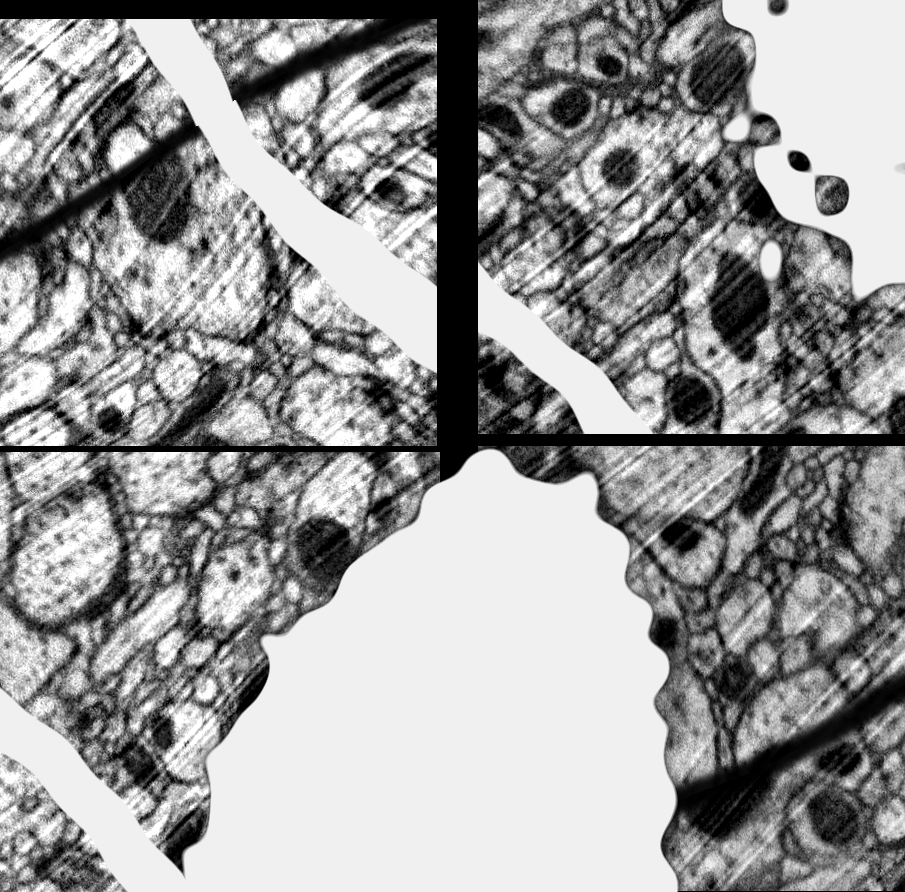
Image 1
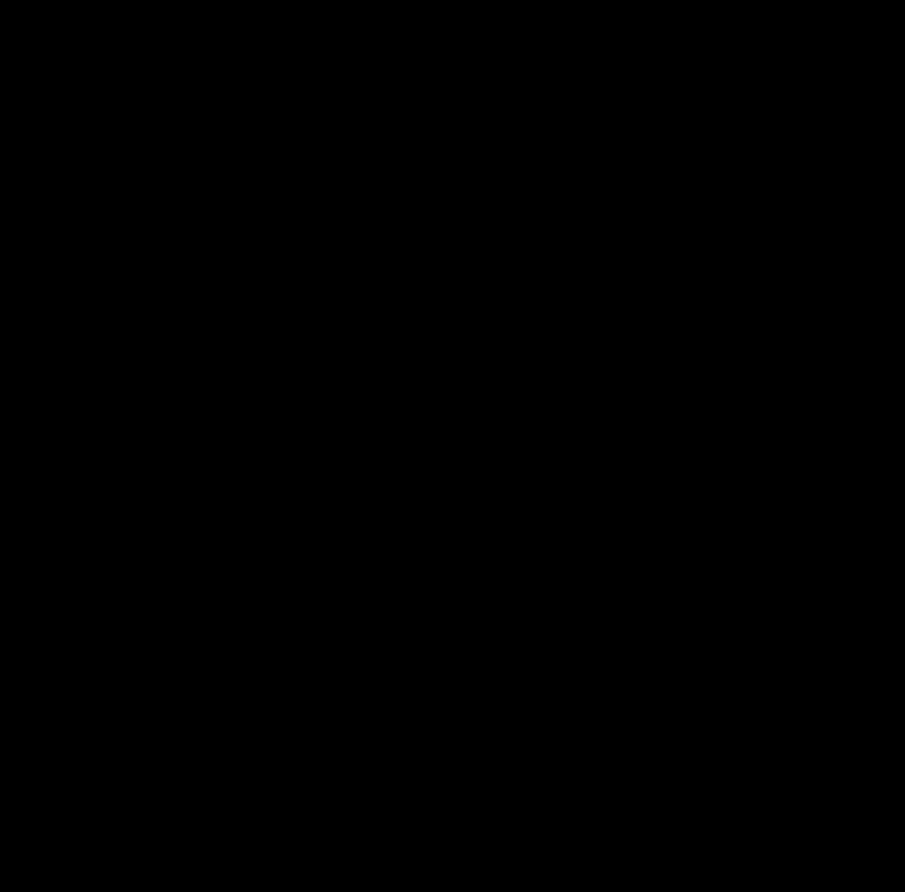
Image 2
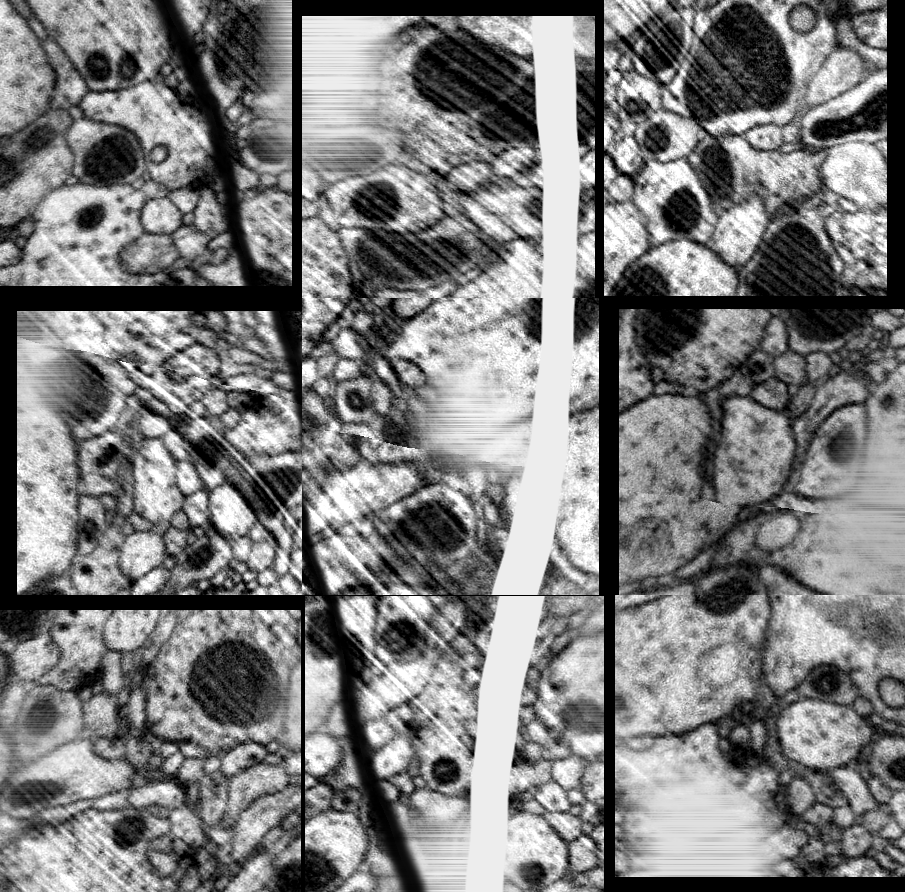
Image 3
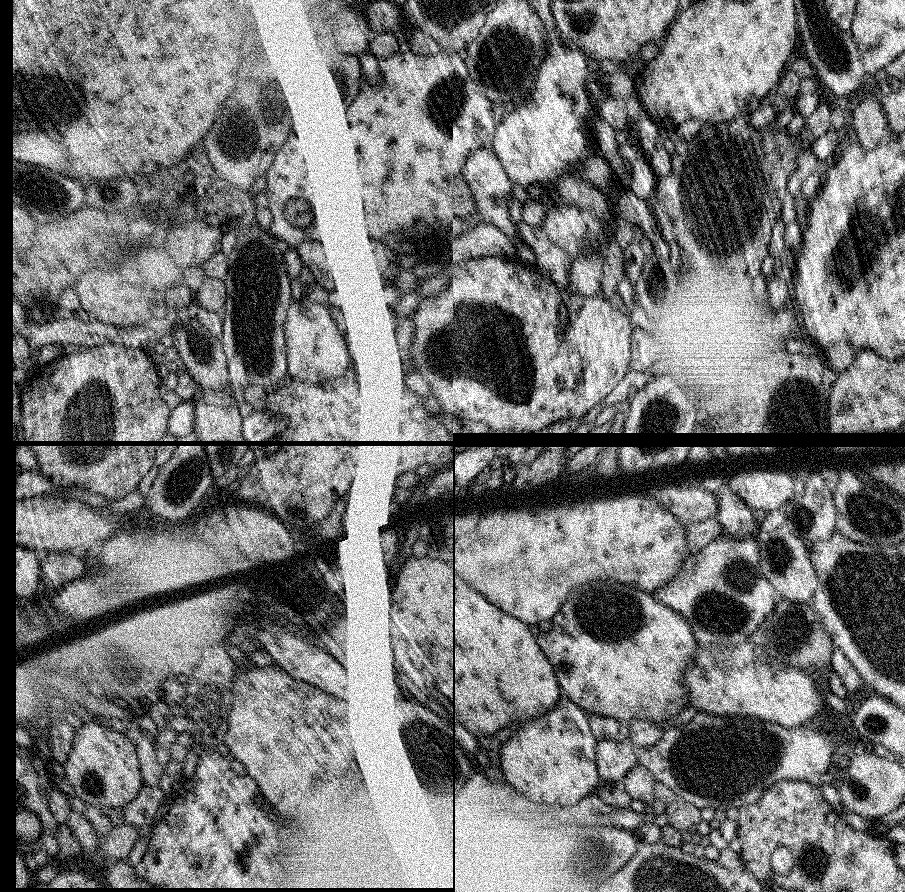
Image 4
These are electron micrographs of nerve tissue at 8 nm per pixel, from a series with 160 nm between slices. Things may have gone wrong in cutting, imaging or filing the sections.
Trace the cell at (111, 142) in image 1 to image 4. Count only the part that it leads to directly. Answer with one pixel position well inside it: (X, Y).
(20, 569)

